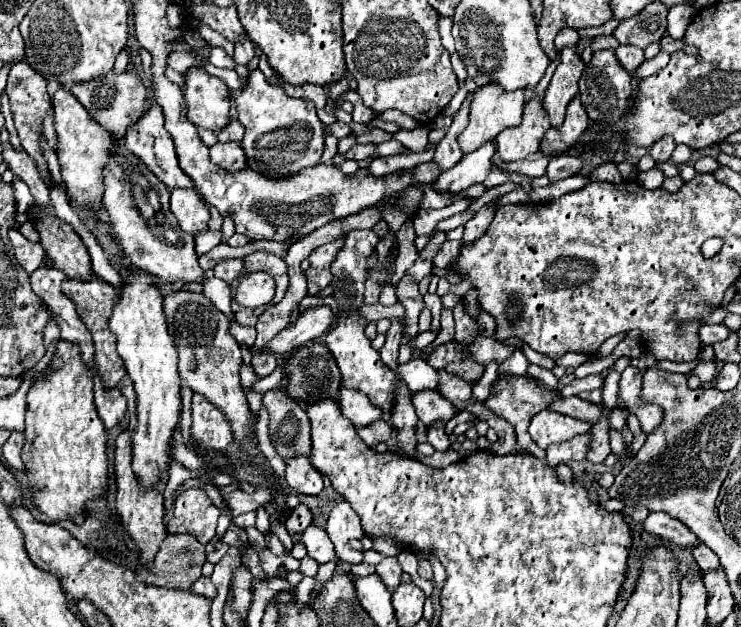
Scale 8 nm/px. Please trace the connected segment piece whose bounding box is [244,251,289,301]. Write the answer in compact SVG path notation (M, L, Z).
M256 251L244 259L244 270L247 273L264 271L264 273L272 275L276 279L276 295L280 301L280 297L284 295L284 291L289 285L288 267L286 267L284 259L280 259L272 253L266 253L266 251Z

